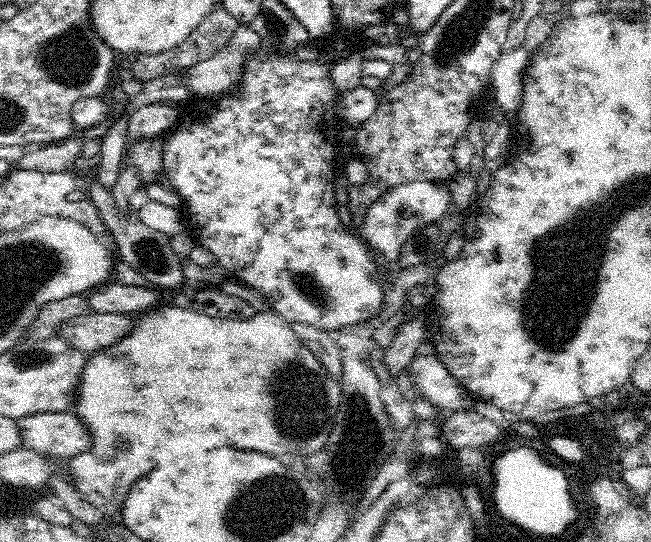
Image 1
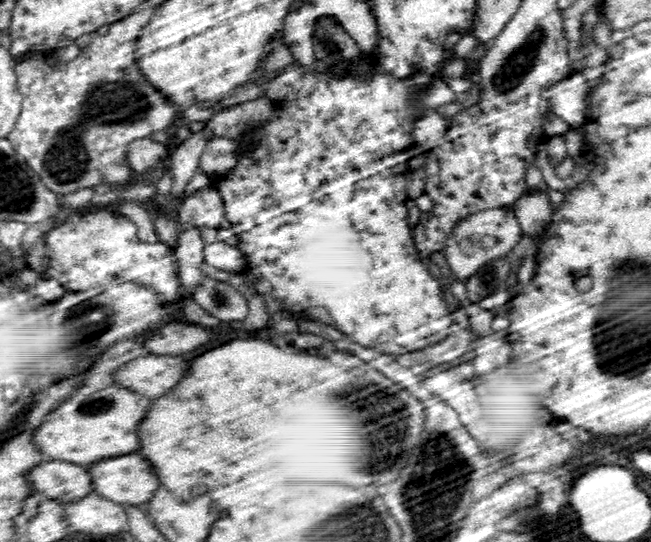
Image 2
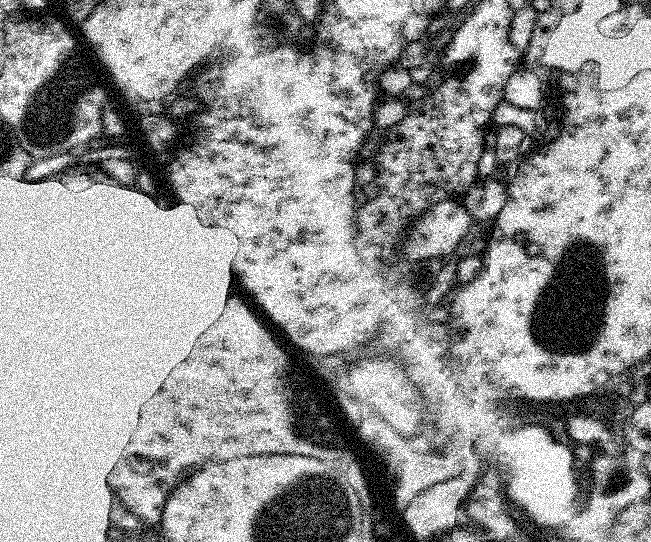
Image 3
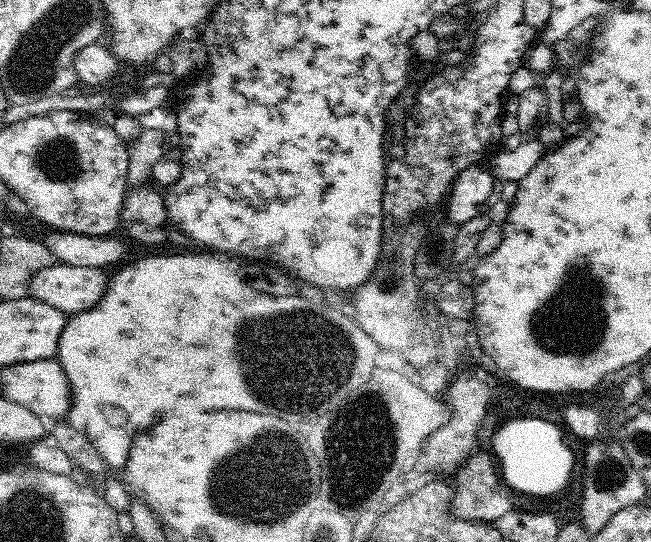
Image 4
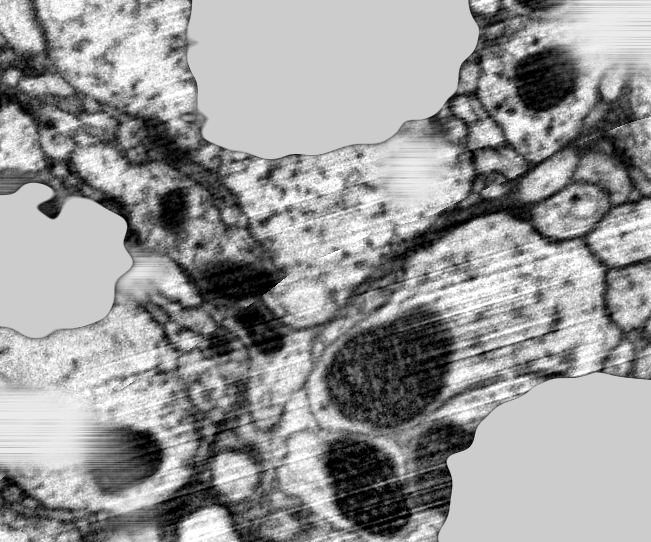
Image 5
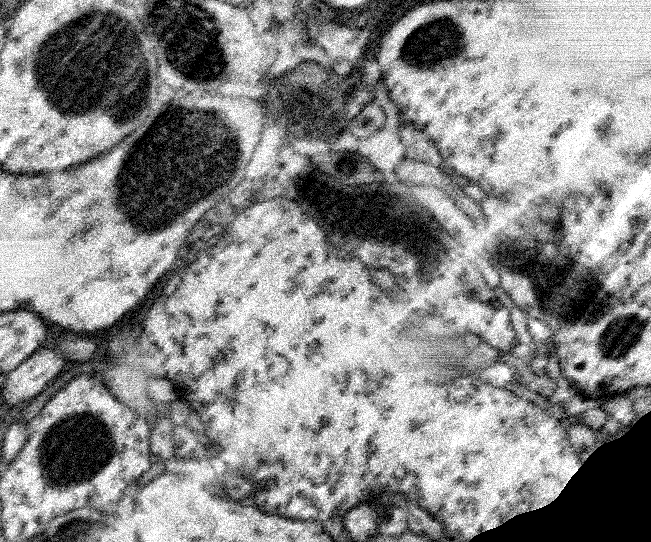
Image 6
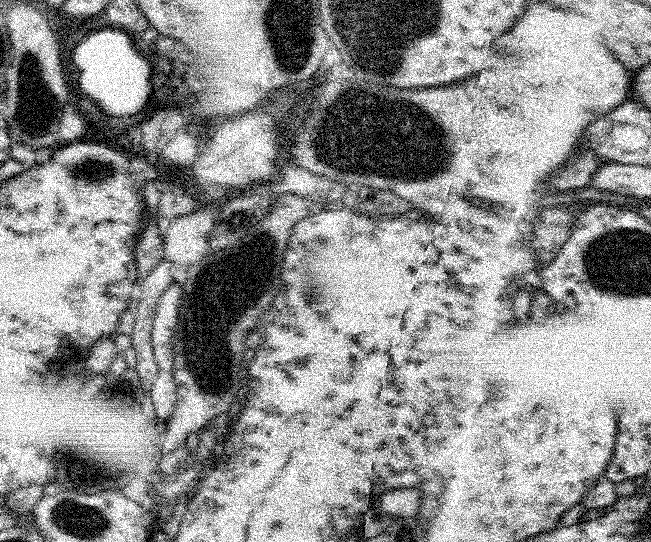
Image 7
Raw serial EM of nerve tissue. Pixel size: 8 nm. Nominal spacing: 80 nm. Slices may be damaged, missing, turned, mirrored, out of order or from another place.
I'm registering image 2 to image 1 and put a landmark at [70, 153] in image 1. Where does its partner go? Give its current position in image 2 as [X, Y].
[135, 197]

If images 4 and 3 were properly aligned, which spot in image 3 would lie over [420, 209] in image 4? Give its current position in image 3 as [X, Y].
[401, 249]

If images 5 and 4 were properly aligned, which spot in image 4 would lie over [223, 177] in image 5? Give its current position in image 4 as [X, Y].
[391, 115]

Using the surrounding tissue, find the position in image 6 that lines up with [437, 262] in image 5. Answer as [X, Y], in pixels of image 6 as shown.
[145, 271]

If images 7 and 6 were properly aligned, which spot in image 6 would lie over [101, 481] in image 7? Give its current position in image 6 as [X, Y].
[575, 319]

